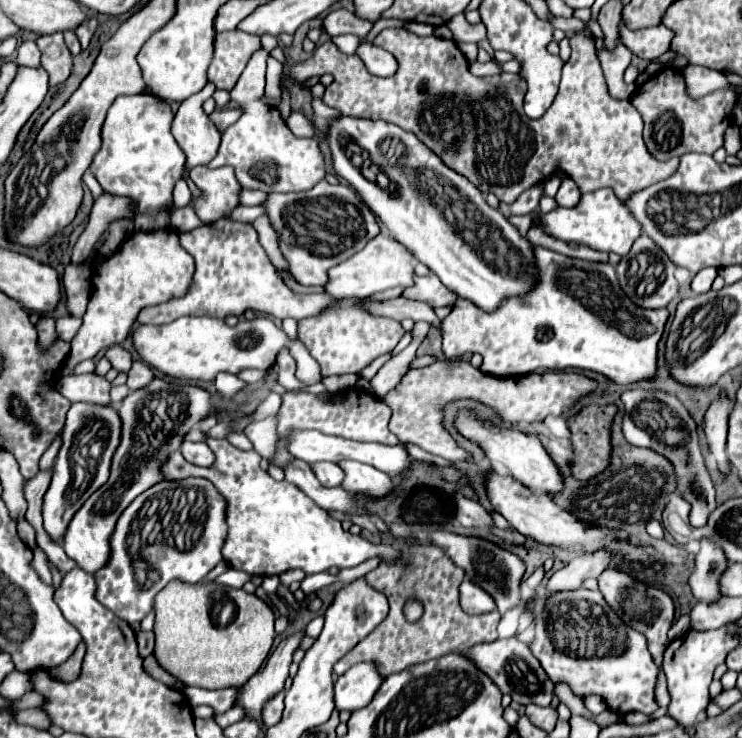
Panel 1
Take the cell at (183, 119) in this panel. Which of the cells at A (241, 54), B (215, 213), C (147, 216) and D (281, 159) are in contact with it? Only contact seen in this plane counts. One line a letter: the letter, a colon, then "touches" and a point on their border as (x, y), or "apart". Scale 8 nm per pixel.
A: touches (213, 84)
B: touches (199, 166)
C: touches (177, 144)
D: touches (217, 150)

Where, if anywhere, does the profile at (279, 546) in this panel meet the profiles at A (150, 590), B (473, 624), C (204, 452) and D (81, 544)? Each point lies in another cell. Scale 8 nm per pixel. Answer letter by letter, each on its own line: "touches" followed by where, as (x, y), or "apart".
A: touches (225, 505)
B: touches (395, 560)
C: touches (197, 464)
D: touches (166, 461)

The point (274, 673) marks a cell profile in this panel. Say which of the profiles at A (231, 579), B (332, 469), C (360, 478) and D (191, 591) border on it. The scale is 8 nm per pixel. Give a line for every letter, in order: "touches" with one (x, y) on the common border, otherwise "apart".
A: apart
B: apart
C: apart
D: touches (255, 672)

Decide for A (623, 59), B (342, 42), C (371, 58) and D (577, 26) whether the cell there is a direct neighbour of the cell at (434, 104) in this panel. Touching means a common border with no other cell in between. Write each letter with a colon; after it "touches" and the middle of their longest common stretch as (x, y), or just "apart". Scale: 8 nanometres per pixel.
A: touches (606, 81)
B: touches (341, 50)
C: touches (375, 74)
D: touches (578, 32)

